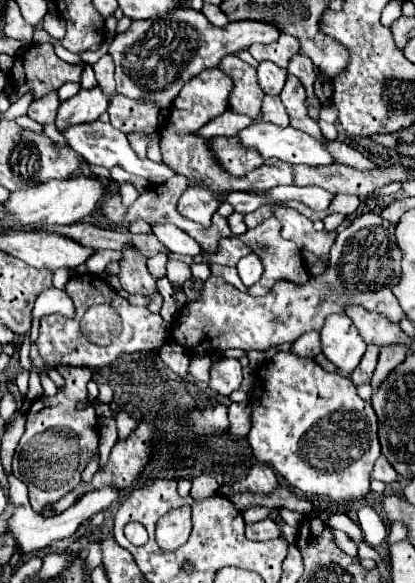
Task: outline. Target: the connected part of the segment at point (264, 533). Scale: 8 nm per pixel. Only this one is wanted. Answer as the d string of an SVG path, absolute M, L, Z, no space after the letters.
M265 519L265 521L259 521L255 525L247 525L245 535L251 541L273 541L273 539L281 537L281 531L273 519Z

